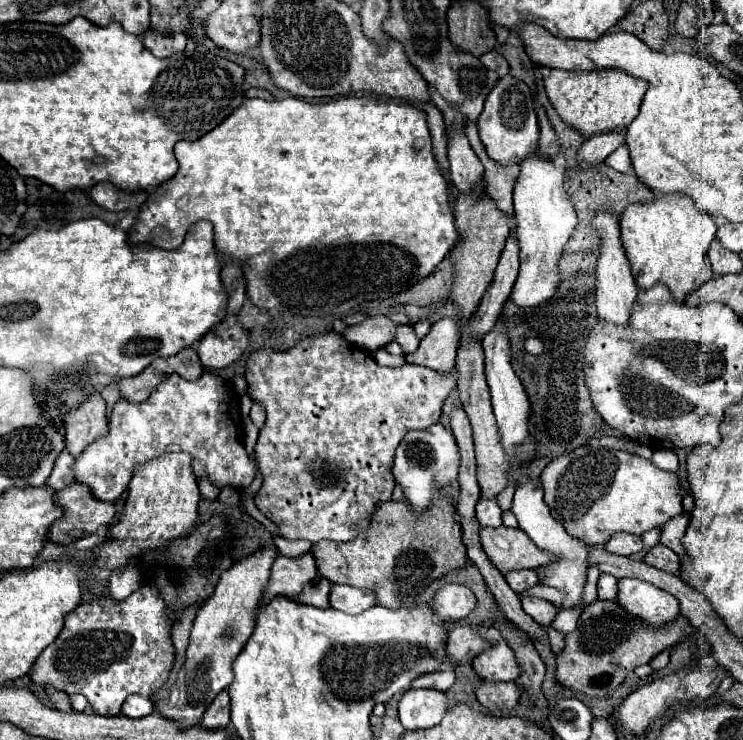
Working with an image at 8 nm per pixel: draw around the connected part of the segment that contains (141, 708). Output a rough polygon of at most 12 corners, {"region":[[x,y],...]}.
{"region":[[129,695],[121,713],[133,719],[151,715],[149,697]]}

